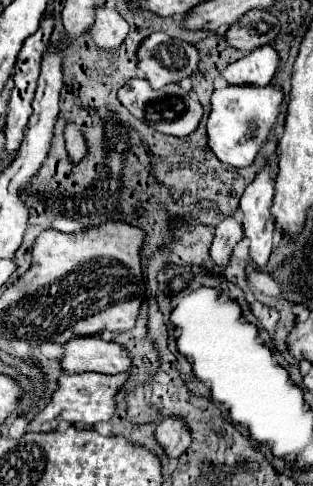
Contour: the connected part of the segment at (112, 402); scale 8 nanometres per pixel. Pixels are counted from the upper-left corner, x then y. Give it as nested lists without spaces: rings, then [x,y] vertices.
[[[82,372],[82,374],[62,374],[60,376],[60,388],[52,394],[50,404],[36,414],[36,418],[28,424],[28,430],[32,432],[50,432],[56,430],[60,420],[66,420],[70,424],[82,422],[86,426],[94,426],[98,422],[108,422],[116,416],[116,394],[130,378],[130,372],[106,376],[98,372]]]

